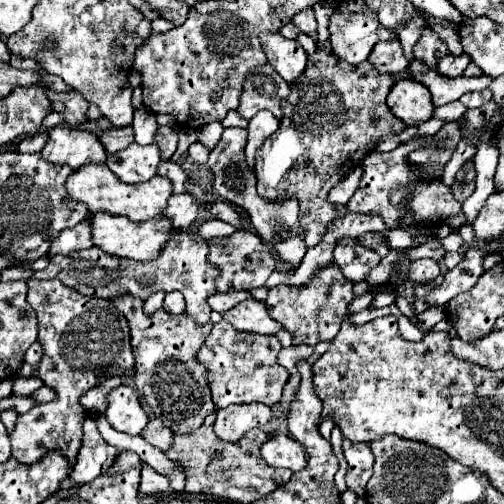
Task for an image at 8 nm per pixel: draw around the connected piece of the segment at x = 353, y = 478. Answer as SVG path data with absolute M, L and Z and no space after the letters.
M344 439L344 455L348 461L348 473L346 473L346 483L348 489L354 491L358 497L364 495L366 483L372 477L372 465L374 465L374 455L368 449L368 443L352 443Z

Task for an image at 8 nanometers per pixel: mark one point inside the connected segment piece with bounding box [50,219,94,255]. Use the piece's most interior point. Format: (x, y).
(78, 237)

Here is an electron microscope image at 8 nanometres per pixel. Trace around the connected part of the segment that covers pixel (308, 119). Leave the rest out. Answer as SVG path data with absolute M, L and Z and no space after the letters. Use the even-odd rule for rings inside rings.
M318 47L316 53L308 55L304 75L290 85L290 95L282 103L284 115L280 127L256 153L254 171L258 177L258 193L264 199L298 197L300 213L304 213L300 224L304 227L308 247L316 247L328 223L346 213L344 205L326 201L328 191L340 181L344 171L352 165L360 165L382 135L398 135L406 129L406 125L386 109L392 83L392 75L378 73L368 61L350 65L336 59L324 47ZM372 115L378 119L376 127L370 123Z

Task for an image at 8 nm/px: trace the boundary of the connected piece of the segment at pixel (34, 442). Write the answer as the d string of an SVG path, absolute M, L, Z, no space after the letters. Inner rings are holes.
M28 279L28 303L32 305L32 309L36 311L38 317L38 341L42 345L42 359L36 365L34 377L40 377L42 383L46 383L46 387L56 391L56 399L48 401L48 403L40 403L34 405L28 413L18 415L16 421L16 429L10 435L12 441L12 457L22 463L22 465L32 465L38 463L46 453L50 451L58 451L68 459L70 465L70 473L68 477L62 479L60 489L72 489L78 483L72 481L72 467L76 461L76 455L82 447L82 423L88 417L88 411L80 405L80 397L96 387L98 383L102 383L104 379L110 377L120 377L124 375L128 369L134 367L134 355L130 349L130 329L128 323L124 319L124 315L108 301L108 299L98 299L98 297L86 297L80 295L78 291L72 291L72 287L66 287L62 281L52 279L52 281L40 281L40 279Z

